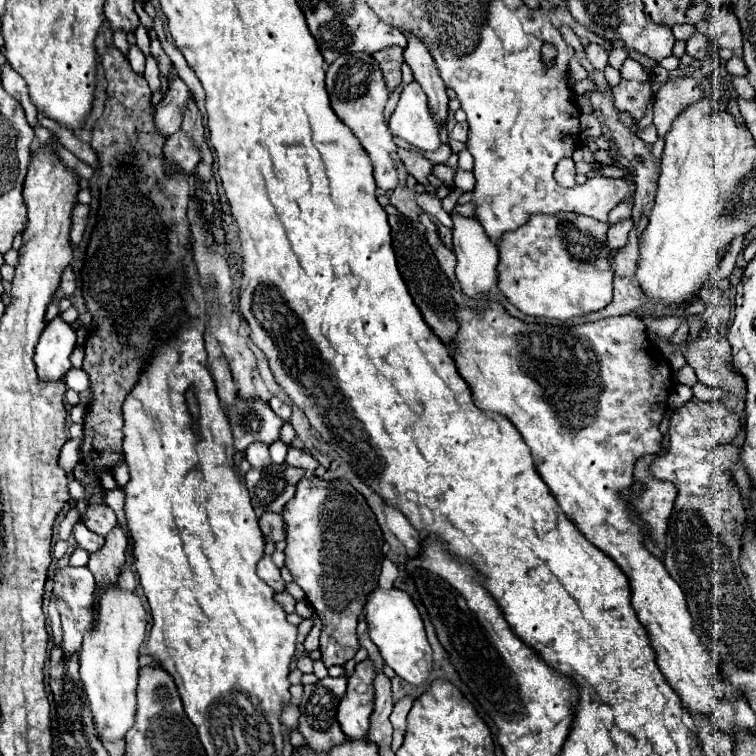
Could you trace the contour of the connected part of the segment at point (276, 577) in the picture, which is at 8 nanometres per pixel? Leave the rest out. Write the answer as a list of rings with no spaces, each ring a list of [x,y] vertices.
[[[264,556],[258,562],[258,576],[264,578],[268,582],[268,586],[272,586],[276,592],[284,590],[284,580],[280,576],[280,568],[272,562],[272,556]]]

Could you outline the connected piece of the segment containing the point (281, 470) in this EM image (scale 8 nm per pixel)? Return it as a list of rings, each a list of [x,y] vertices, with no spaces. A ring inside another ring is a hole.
[[[270,464],[268,468],[264,470],[250,470],[246,474],[246,488],[250,492],[250,498],[252,498],[252,506],[256,510],[256,514],[260,516],[262,512],[270,510],[270,512],[282,512],[282,508],[294,498],[296,494],[296,486],[298,482],[304,478],[304,470],[300,468],[292,468],[288,464]]]

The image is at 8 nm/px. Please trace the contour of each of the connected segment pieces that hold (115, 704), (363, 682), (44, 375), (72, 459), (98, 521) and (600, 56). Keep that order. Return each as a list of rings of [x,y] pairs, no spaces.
[[[106,588],[100,596],[98,614],[100,614],[98,624],[94,626],[92,634],[84,636],[84,644],[80,650],[80,678],[86,696],[90,700],[90,716],[96,724],[102,742],[118,742],[136,722],[136,686],[138,686],[138,670],[140,670],[138,654],[146,638],[146,612],[136,594],[124,592],[120,588]]]
[[[364,660],[356,664],[354,674],[348,678],[348,690],[338,708],[338,720],[344,734],[350,740],[366,738],[370,730],[370,716],[374,710],[374,692],[372,692],[372,676],[374,664]]]
[[[60,316],[42,332],[36,346],[36,368],[42,382],[58,382],[72,368],[70,354],[76,346],[76,332]]]
[[[80,438],[76,440],[68,440],[64,446],[62,446],[62,454],[60,454],[60,468],[66,472],[66,474],[74,474],[74,468],[80,460]]]
[[[88,506],[86,508],[86,524],[92,532],[106,536],[116,526],[116,514],[108,506]]]
[[[590,44],[586,46],[586,54],[588,54],[588,60],[594,64],[594,68],[604,72],[604,68],[608,66],[608,52],[600,44]]]

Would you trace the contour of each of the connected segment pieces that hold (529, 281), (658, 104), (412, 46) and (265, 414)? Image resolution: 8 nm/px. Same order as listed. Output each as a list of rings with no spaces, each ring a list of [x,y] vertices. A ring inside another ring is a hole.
[[[574,212],[534,214],[520,228],[506,232],[500,242],[500,292],[524,314],[550,318],[558,324],[566,324],[576,316],[586,316],[606,308],[612,300],[614,274],[612,274],[612,250],[606,244],[610,224],[594,220],[590,216]]]
[[[674,78],[662,84],[654,98],[654,126],[658,130],[658,136],[664,138],[674,118],[692,102],[702,96],[702,90],[694,78]]]
[[[404,32],[408,46],[404,48],[404,60],[412,68],[414,78],[424,88],[432,114],[436,116],[436,122],[442,124],[448,116],[448,96],[446,96],[446,84],[442,82],[436,62],[428,50],[428,46],[414,36],[412,32]]]
[[[238,400],[236,416],[232,416],[230,424],[236,450],[244,452],[254,442],[272,446],[278,440],[284,422],[262,400],[256,400],[256,404],[244,404],[244,400]]]

